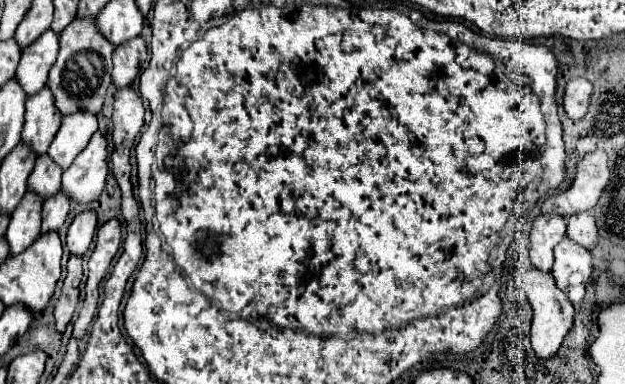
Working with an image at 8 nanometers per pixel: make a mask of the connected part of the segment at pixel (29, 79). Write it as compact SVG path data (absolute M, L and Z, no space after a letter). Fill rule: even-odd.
M47 29L39 39L35 39L35 43L23 49L17 67L17 81L27 95L35 95L45 87L49 69L57 59L57 51L59 35L55 35L51 29Z

